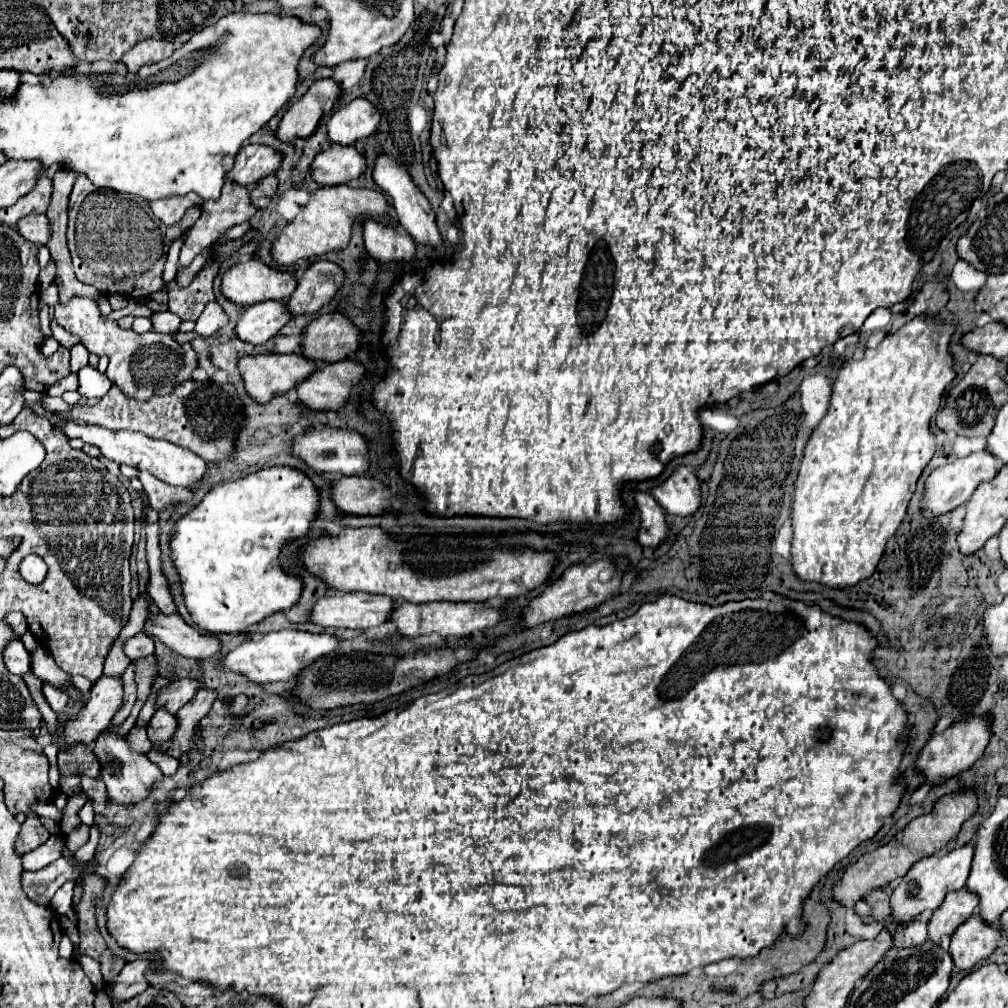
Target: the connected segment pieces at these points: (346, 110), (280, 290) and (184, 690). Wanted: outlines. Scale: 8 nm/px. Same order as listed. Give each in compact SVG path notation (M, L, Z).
M356 98L352 100L348 106L342 106L340 110L336 110L332 114L332 118L328 120L328 134L330 140L334 144L342 144L342 146L352 146L356 140L366 138L374 132L378 132L380 128L380 112L376 110L376 106L372 102L368 102L366 98Z
M258 258L230 266L222 276L222 292L240 306L252 306L264 300L284 300L296 290L296 278L290 272L266 266Z
M182 678L172 682L170 686L166 686L164 690L160 690L158 694L158 702L156 708L164 706L166 710L170 710L172 714L176 714L198 690L200 690L200 682L196 678Z

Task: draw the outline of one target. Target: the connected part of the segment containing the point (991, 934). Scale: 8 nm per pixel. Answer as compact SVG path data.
M980 914L970 916L954 934L950 942L950 954L958 968L970 970L974 964L986 960L1002 940L1002 926L988 924Z

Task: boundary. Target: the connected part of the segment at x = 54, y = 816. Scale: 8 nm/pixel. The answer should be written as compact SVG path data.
M34 804L31 807L33 812L36 812L39 816L50 818L55 822L59 822L63 816L63 811L57 809L54 804Z

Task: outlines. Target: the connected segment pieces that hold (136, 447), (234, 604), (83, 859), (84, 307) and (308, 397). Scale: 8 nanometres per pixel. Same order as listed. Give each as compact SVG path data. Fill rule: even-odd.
M68 422L62 432L68 438L82 438L84 442L98 446L100 452L108 460L114 460L118 464L134 466L140 472L150 472L152 476L160 478L166 484L182 486L182 488L188 488L192 492L194 492L196 484L202 482L202 476L208 472L208 464L198 454L194 454L194 452L190 452L190 450L186 450L182 446L176 446L172 442L166 442L166 440L148 438L148 436L144 436L140 432L132 432L132 430L104 430L104 428L98 428L98 426L78 426L74 422Z
M274 466L274 468L264 468L264 470L258 470L254 474L248 474L240 480L234 480L234 482L226 482L226 484L218 484L214 486L206 496L204 500L192 510L188 512L186 516L182 516L176 526L174 526L174 532L172 532L172 560L180 572L180 580L182 580L182 592L184 592L184 600L186 600L186 608L188 612L192 614L192 620L204 628L206 632L210 634L234 634L234 632L244 632L246 628L250 626L256 626L258 622L262 622L264 618L276 614L276 612L284 612L288 608L292 608L300 596L302 596L302 578L298 574L292 574L288 570L282 568L282 564L278 562L280 558L280 552L282 548L292 542L292 540L298 540L302 538L304 534L308 534L308 530L312 528L312 522L316 522L318 518L318 510L320 510L320 490L314 486L314 482L300 470L296 468L290 468L290 466Z
M92 824L92 826L90 826L90 836L88 842L74 853L74 856L76 855L77 860L80 864L82 864L82 866L86 866L86 864L92 860L99 840L100 826L98 826L98 824Z
M72 298L68 304L56 304L54 320L76 334L84 348L96 356L108 356L110 364L106 376L120 388L122 394L134 400L150 400L152 396L172 394L174 388L192 378L192 372L198 368L198 354L190 348L190 344L178 344L174 336L144 332L136 334L134 330L124 330L116 320L104 320L96 302L88 298Z
M344 360L320 366L296 392L304 406L314 410L340 410L350 396L350 388L364 378L364 366L360 362Z

